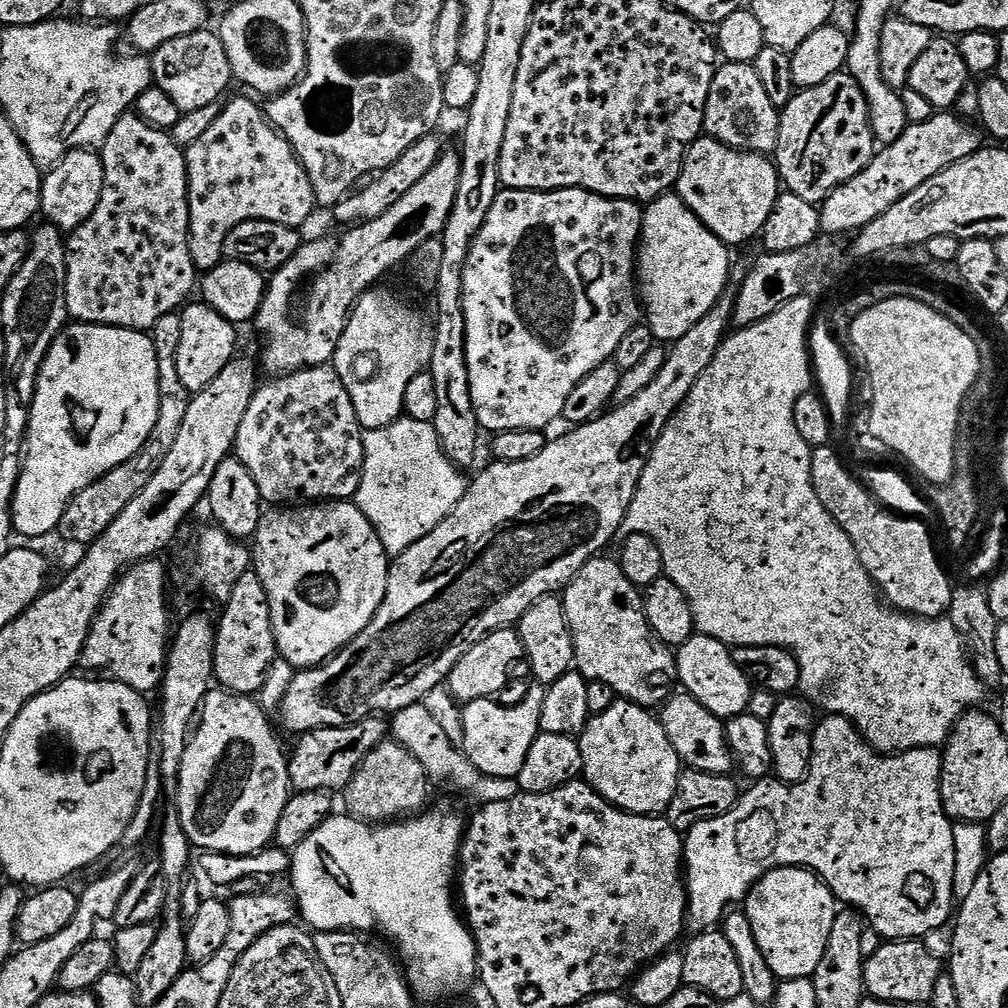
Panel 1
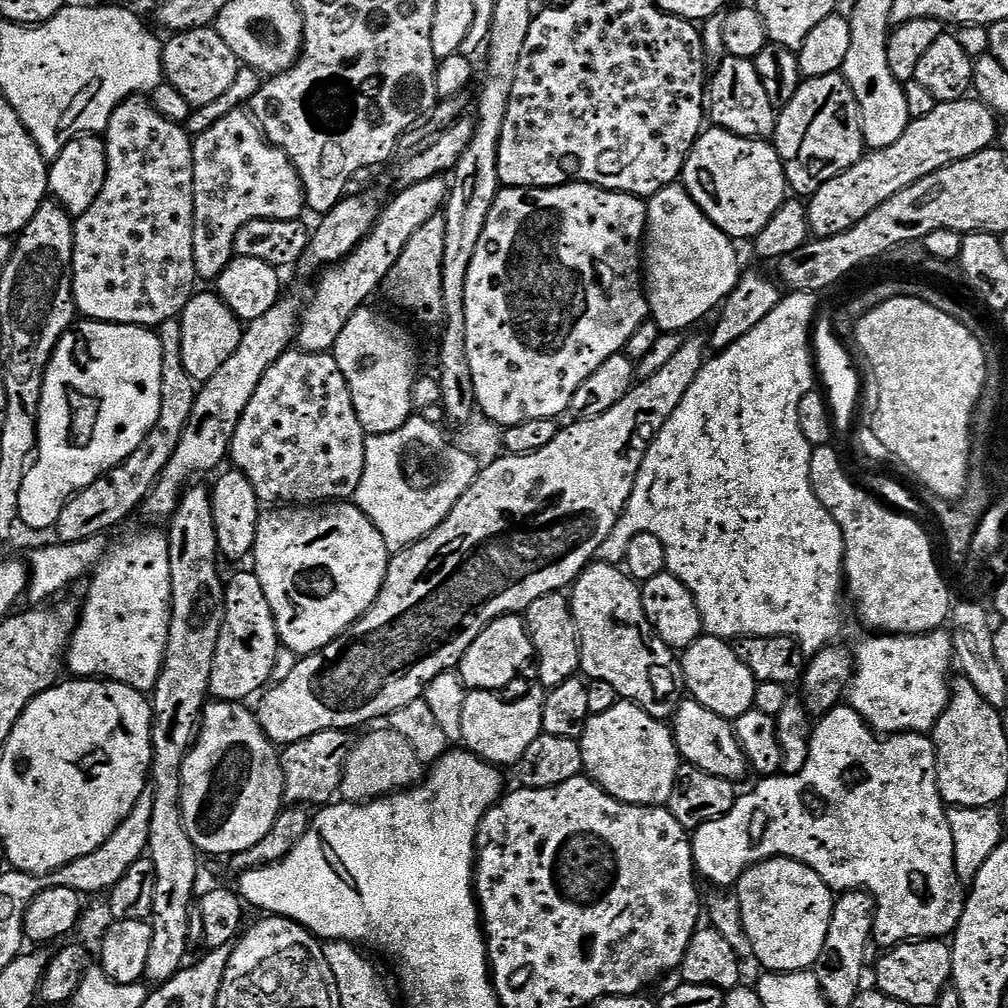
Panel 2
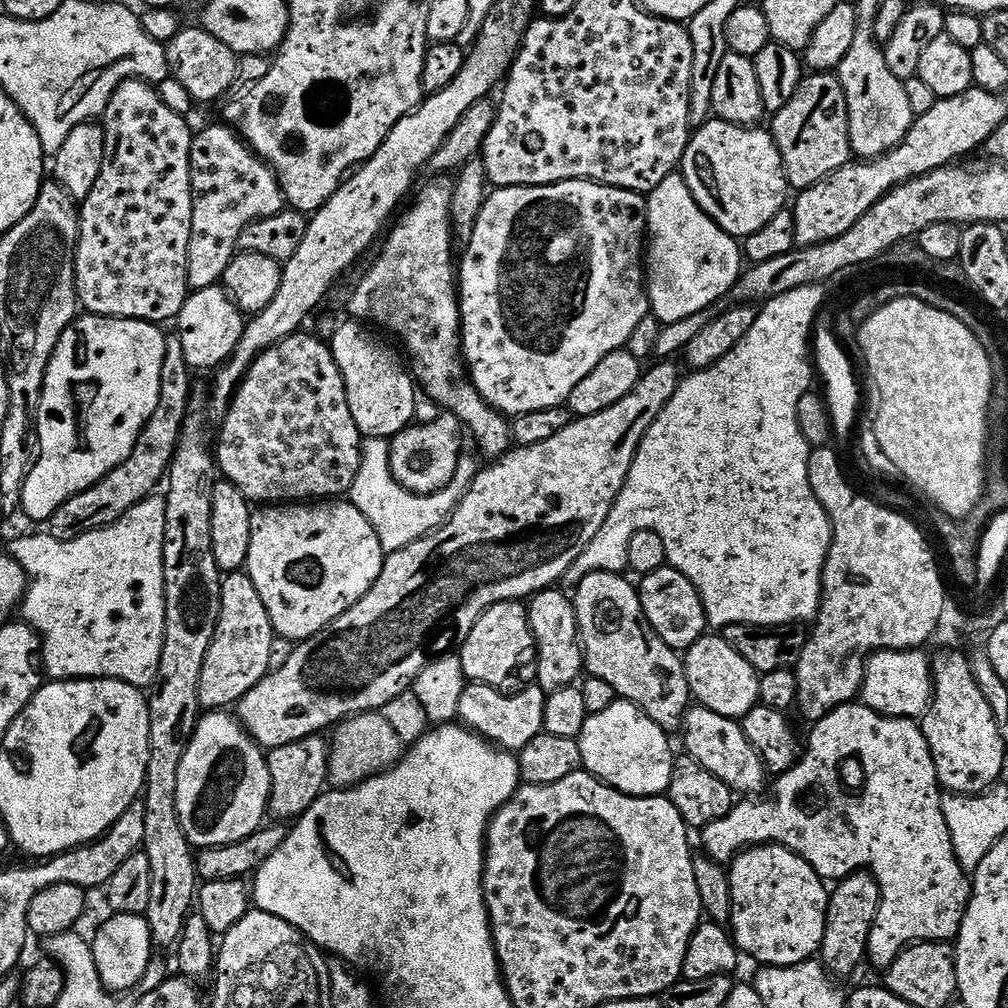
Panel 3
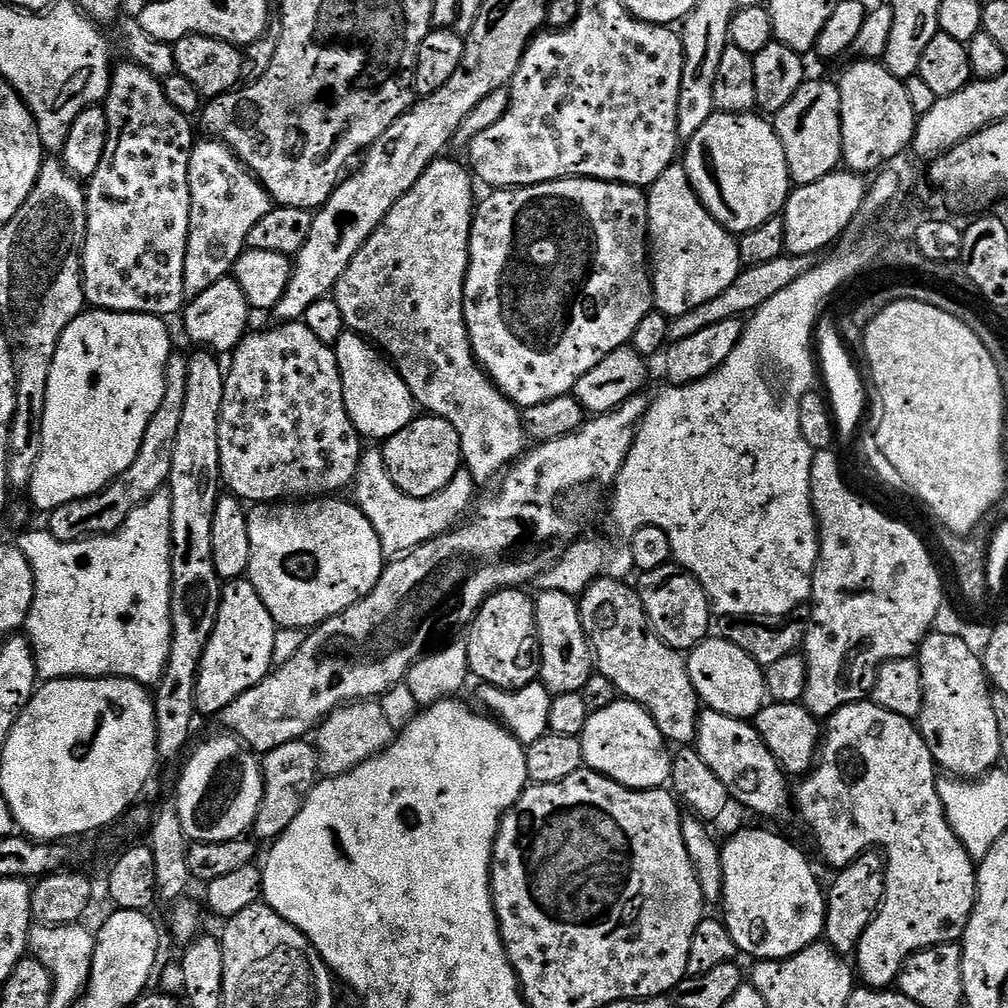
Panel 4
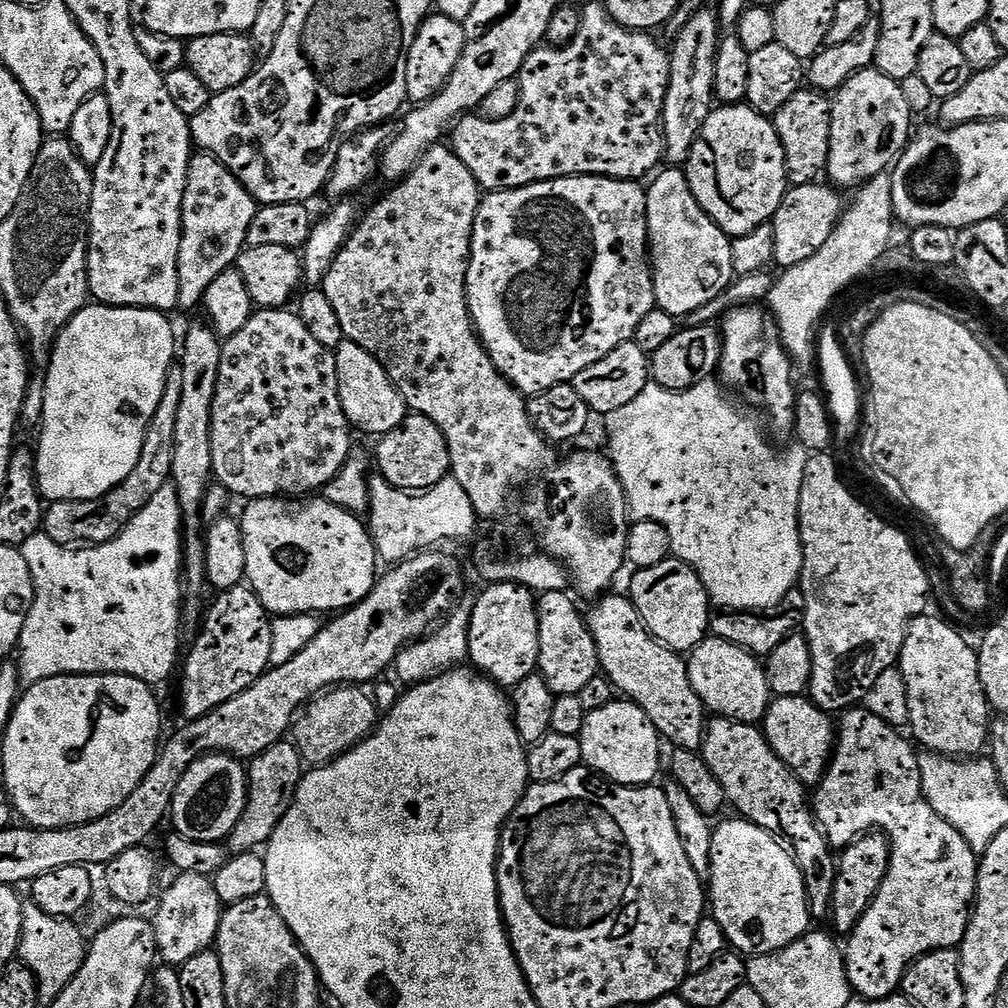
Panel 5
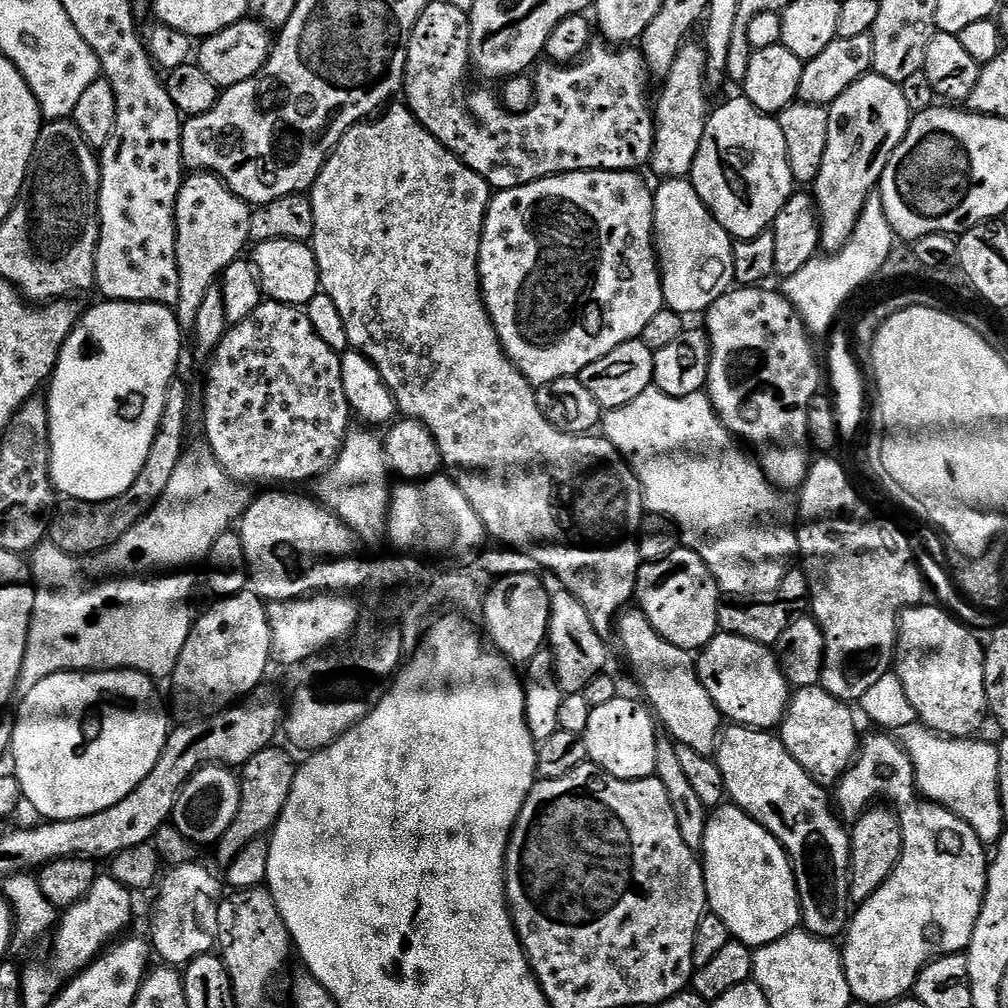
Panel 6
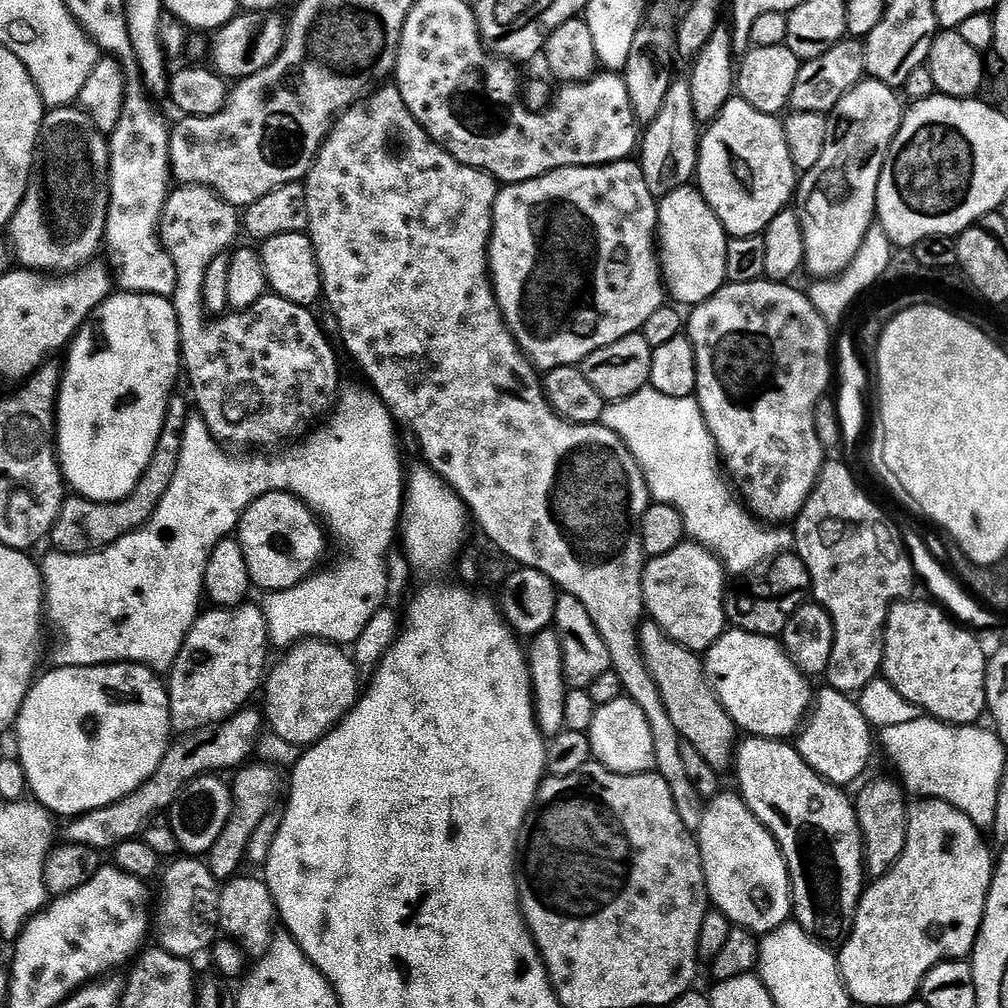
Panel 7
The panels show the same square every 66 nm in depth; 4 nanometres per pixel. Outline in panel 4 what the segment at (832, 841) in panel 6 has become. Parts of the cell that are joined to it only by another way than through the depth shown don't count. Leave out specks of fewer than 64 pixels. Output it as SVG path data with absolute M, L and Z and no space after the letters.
M704 710L700 713L700 725L694 741L696 753L722 778L731 799L745 804L752 812L765 816L768 820L784 820L790 808L789 777L780 763L772 757L766 742L758 734L755 723L739 720L721 712Z

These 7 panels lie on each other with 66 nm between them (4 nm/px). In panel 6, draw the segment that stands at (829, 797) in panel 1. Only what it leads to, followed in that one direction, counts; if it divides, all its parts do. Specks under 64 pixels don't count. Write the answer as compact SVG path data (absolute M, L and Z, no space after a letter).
M888 734L863 737L859 753L852 767L845 772L834 788L834 808L839 819L854 822L873 802L885 796L887 803L898 813L904 831L904 849L895 870L876 893L855 909L843 933L842 955L846 982L852 991L853 1001L864 1004L891 1005L893 1000L905 999L915 989L918 974L939 956L963 953L972 941L978 914L984 905L988 889L989 853L978 834L962 818L948 812L941 804L921 798L915 787L912 763L899 739Z

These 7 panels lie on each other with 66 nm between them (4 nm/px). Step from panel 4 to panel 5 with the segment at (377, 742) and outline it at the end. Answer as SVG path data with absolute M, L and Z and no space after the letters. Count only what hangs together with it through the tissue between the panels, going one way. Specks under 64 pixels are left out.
M336 686L313 699L303 715L295 721L294 743L309 765L323 766L361 744L374 731L377 723L376 704L363 687Z

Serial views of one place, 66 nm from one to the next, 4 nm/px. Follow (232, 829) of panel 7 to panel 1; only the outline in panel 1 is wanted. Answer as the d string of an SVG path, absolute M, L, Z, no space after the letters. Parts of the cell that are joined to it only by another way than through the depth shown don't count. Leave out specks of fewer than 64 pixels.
M373 714L363 720L343 724L341 728L315 728L313 732L303 733L297 739L300 741L296 749L288 756L288 773L293 789L296 792L326 792L347 788L361 762L377 746L385 743L389 732L389 721Z

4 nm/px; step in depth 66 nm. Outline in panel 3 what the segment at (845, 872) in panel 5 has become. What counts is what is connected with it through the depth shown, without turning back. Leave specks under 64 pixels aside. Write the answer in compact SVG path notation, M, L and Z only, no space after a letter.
M867 870L850 874L831 889L826 930L820 943L818 959L833 977L848 976L860 963L865 963L868 954L868 935L874 926L879 909L880 887L872 873Z

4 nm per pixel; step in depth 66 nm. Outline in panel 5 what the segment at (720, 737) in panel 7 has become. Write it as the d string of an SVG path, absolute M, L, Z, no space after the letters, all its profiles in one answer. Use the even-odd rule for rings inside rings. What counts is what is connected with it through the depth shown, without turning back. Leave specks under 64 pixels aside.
M605 594L587 613L588 628L600 654L603 675L613 680L617 689L631 703L638 704L665 741L676 748L699 749L706 735L704 701L694 690L688 665L681 653L661 644L649 632L627 595ZM625 692L625 693L624 693Z

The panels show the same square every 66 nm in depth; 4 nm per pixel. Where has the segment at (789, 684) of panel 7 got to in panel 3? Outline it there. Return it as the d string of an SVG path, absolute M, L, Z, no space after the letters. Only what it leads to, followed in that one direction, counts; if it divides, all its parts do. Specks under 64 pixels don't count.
M705 634L694 646L687 649L683 657L684 673L688 679L689 693L711 715L725 718L743 718L751 708L755 708L760 699L760 679L758 673L724 641L723 635Z

